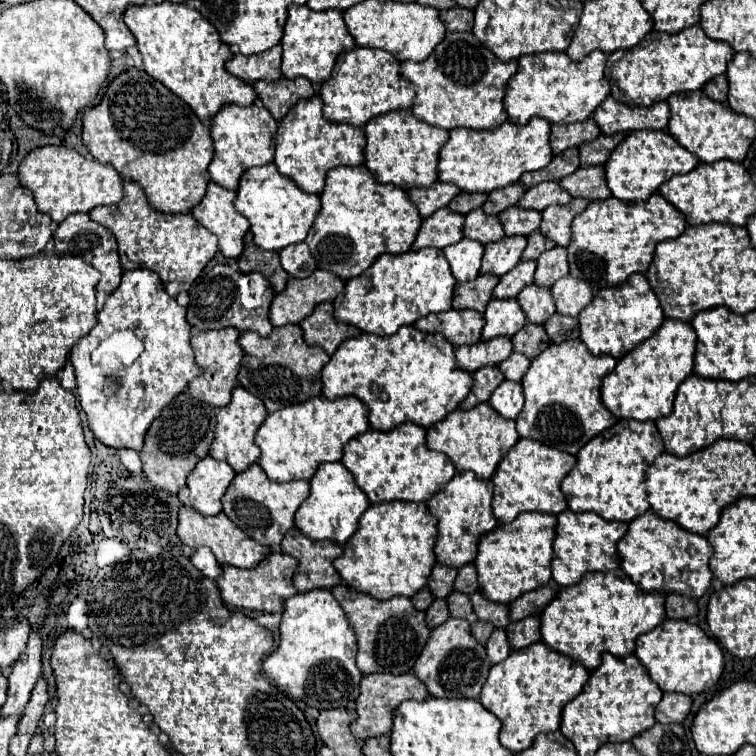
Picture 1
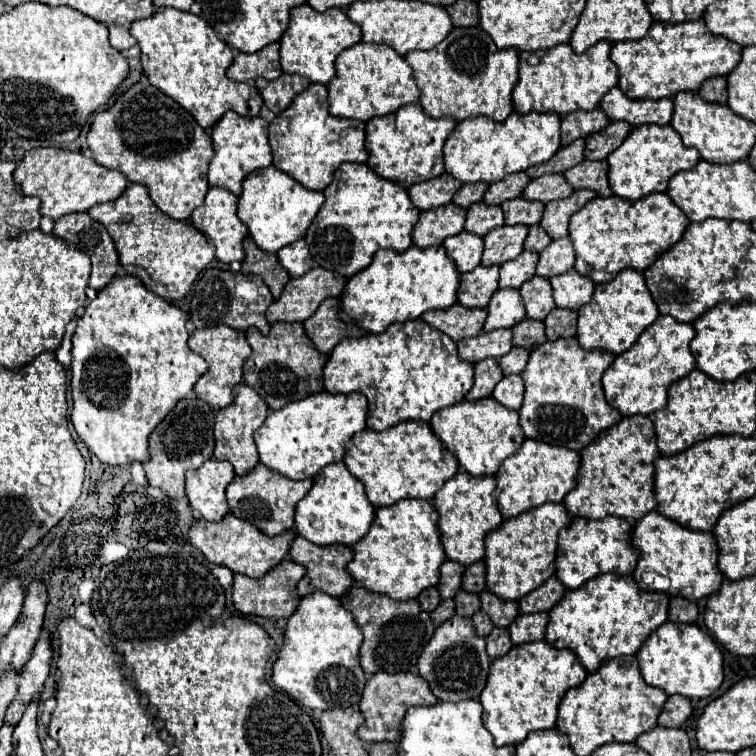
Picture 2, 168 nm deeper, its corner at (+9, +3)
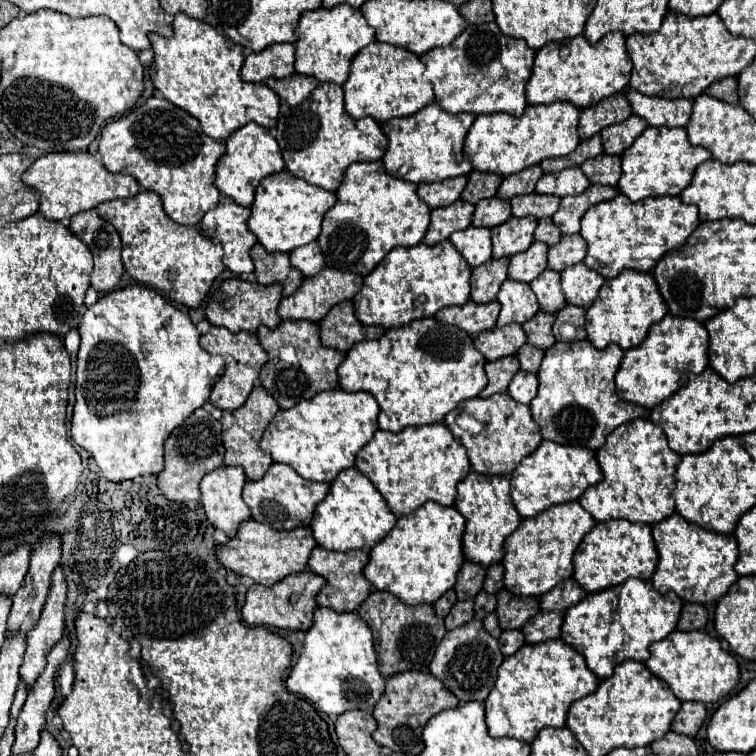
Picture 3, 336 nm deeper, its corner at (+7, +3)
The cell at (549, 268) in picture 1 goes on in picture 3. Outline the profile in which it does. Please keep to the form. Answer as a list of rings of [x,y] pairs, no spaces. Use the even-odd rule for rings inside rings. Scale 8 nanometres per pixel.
[[[581,235],[561,237],[561,241],[549,249],[547,269],[561,273],[565,267],[577,265],[583,259],[585,259],[585,241],[581,239]]]

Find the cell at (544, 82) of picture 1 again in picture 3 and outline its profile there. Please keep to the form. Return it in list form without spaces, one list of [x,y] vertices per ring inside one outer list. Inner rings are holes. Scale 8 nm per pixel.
[[[607,33],[603,41],[599,41],[599,45],[587,43],[583,35],[573,37],[561,47],[560,57],[562,59],[559,59],[555,45],[547,45],[537,51],[533,73],[525,87],[529,105],[549,105],[555,101],[569,101],[575,107],[587,107],[623,91],[629,83],[633,65],[625,51],[623,33]]]

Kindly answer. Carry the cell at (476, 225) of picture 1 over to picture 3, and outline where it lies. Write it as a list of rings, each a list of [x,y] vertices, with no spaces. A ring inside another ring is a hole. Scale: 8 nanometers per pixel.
[[[499,197],[493,199],[483,199],[475,205],[473,213],[473,225],[475,227],[495,227],[499,223],[505,223],[511,217],[511,205],[509,201],[503,201]]]

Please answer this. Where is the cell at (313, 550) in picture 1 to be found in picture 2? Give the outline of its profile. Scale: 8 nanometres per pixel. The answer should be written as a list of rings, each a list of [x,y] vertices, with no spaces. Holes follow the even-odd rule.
[[[301,535],[295,537],[295,541],[291,543],[291,559],[297,561],[299,565],[303,565],[307,569],[307,575],[299,581],[297,585],[297,593],[301,597],[321,591],[321,593],[329,593],[331,597],[343,597],[351,585],[353,585],[353,577],[351,573],[347,573],[347,563],[353,559],[353,549],[345,547],[345,545],[329,545],[329,547],[319,547],[311,541],[305,541]]]

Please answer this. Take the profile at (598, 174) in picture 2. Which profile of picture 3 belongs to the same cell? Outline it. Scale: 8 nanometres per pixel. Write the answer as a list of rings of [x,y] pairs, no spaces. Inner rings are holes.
[[[619,155],[591,157],[581,165],[581,169],[589,183],[617,187],[617,181],[621,177],[621,157]]]

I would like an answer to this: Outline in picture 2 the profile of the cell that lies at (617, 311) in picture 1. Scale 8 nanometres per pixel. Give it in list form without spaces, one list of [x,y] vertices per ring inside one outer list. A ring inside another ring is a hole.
[[[623,269],[613,281],[595,285],[593,299],[579,309],[577,339],[583,349],[607,349],[619,355],[627,351],[657,317],[659,311],[643,275],[635,269]]]

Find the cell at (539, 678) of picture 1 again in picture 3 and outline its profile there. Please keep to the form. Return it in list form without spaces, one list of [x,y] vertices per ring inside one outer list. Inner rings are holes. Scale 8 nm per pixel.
[[[551,639],[535,645],[523,645],[515,655],[507,657],[503,665],[497,671],[497,681],[495,687],[491,689],[489,697],[485,699],[485,713],[487,713],[487,727],[491,737],[513,737],[525,743],[531,743],[537,733],[545,727],[563,727],[567,709],[571,707],[573,701],[585,697],[587,693],[593,693],[599,685],[599,679],[591,669],[587,669],[587,663],[583,661],[583,655],[575,653],[565,641],[561,639]]]

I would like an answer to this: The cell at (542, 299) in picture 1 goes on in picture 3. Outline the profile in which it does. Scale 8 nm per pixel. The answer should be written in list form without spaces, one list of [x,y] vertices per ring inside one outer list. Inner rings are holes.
[[[545,269],[529,285],[531,285],[533,293],[537,295],[541,311],[545,311],[545,313],[557,313],[567,303],[563,297],[563,291],[559,289],[559,273],[557,271]]]

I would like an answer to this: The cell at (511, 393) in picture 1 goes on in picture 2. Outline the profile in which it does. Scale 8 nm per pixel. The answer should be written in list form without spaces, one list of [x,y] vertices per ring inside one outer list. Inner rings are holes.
[[[507,375],[497,383],[493,397],[507,409],[519,409],[523,403],[523,393],[525,393],[525,385],[521,375]]]

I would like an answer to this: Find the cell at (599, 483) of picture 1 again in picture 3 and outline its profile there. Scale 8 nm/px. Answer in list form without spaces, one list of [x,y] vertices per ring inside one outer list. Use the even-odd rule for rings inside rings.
[[[639,417],[613,429],[605,445],[597,449],[597,463],[601,467],[603,481],[591,485],[591,489],[579,497],[583,509],[589,511],[595,521],[627,519],[651,525],[651,521],[661,521],[667,513],[675,511],[671,489],[679,453],[669,449],[665,433],[649,419]]]

